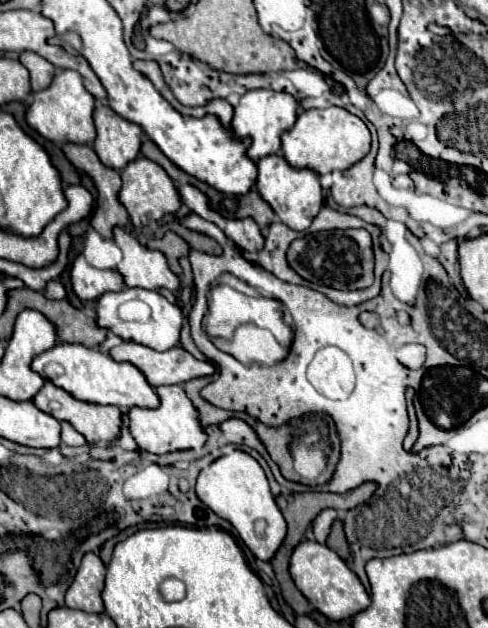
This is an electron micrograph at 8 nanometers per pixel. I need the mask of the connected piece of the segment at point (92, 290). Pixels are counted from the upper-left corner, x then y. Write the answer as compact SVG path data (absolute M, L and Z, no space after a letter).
M78 255L74 259L72 269L70 269L70 281L72 281L74 293L84 301L98 299L106 291L124 289L124 281L122 281L120 273L110 271L110 269L106 269L106 271L94 269L86 263L84 255Z

